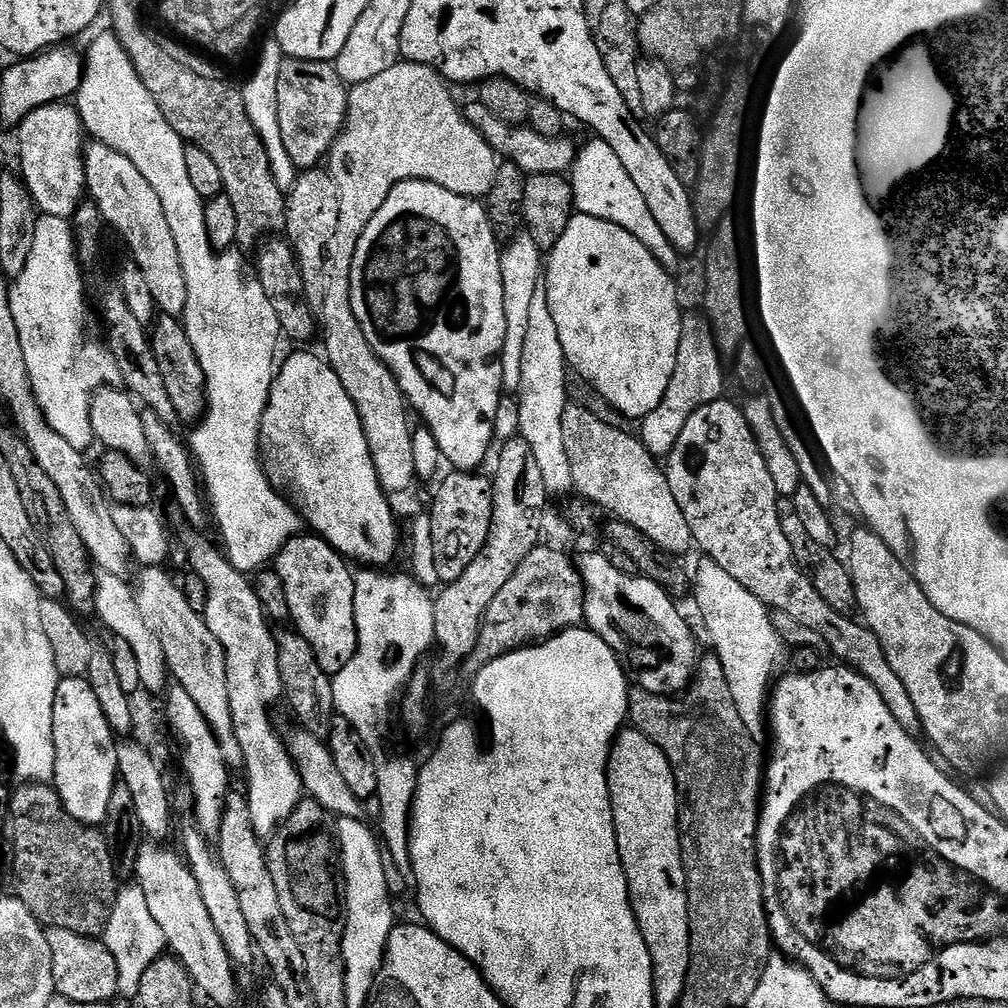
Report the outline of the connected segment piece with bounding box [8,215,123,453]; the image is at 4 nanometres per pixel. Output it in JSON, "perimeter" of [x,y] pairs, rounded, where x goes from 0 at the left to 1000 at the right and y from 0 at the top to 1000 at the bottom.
{"perimeter":[[[41,213],[36,219],[36,231],[34,232],[34,244],[30,250],[29,259],[26,260],[25,267],[22,268],[20,274],[15,275],[14,281],[11,283],[8,299],[10,300],[10,308],[14,312],[14,319],[18,323],[18,335],[22,341],[22,347],[25,351],[26,367],[30,371],[30,379],[32,386],[36,392],[36,398],[40,400],[44,407],[44,414],[50,419],[50,423],[58,430],[62,431],[62,435],[65,435],[65,438],[69,438],[69,442],[78,448],[86,449],[90,440],[94,439],[92,431],[92,420],[89,419],[89,403],[91,402],[91,394],[93,390],[102,384],[120,384],[122,377],[120,368],[116,361],[111,358],[111,352],[106,344],[100,343],[95,345],[95,341],[91,337],[83,337],[83,278],[79,275],[81,269],[80,263],[76,259],[75,240],[72,238],[72,223],[68,221],[63,214],[46,214]]]}

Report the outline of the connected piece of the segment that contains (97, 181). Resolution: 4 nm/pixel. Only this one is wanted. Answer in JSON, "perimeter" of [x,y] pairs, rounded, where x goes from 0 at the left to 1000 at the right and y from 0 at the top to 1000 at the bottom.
{"perimeter":[[[103,141],[103,143],[88,142],[83,149],[83,182],[85,184],[86,193],[89,195],[90,201],[95,203],[97,209],[102,214],[102,221],[112,226],[117,233],[123,237],[125,245],[131,249],[129,254],[130,261],[137,264],[137,268],[141,272],[141,276],[145,276],[145,284],[149,284],[149,292],[153,296],[156,307],[164,313],[173,313],[176,315],[182,314],[183,305],[185,304],[185,278],[181,272],[181,260],[177,256],[177,246],[173,244],[173,234],[169,232],[169,224],[165,220],[165,208],[161,208],[161,200],[157,197],[157,192],[153,192],[153,185],[149,185],[149,181],[145,181],[145,177],[141,177],[141,173],[137,173],[137,165],[133,165],[133,161],[129,161],[129,157],[125,157],[121,153],[117,153],[117,149],[113,149],[110,142]]]}

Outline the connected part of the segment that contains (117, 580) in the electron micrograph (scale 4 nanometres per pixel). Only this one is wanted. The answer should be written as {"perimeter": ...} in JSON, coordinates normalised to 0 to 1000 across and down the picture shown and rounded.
{"perimeter":[[[101,566],[95,567],[94,610],[99,611],[100,617],[111,626],[112,632],[121,634],[133,645],[133,650],[137,655],[140,683],[152,688],[158,688],[159,686],[162,688],[169,679],[165,649],[161,649],[161,641],[157,637],[157,632],[146,623],[145,617],[137,605],[132,580],[124,572],[105,569]]]}

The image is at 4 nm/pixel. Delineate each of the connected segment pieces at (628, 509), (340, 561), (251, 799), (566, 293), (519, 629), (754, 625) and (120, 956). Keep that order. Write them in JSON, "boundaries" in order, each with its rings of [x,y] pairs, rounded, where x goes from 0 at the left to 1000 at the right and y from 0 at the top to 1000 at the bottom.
{"boundaries":[[[[564,400],[558,411],[558,436],[562,438],[562,454],[565,454],[567,483],[596,509],[625,518],[629,526],[637,526],[657,546],[676,550],[688,540],[685,518],[681,518],[681,510],[665,490],[662,467],[651,461],[652,453],[645,451],[635,436],[625,430],[601,423],[585,407]]],[[[295,530],[279,544],[272,557],[272,566],[284,581],[289,618],[293,626],[308,637],[319,665],[331,672],[353,648],[351,581],[353,573],[346,557],[313,530]]],[[[202,532],[187,536],[187,560],[200,577],[204,577],[206,596],[200,609],[208,629],[216,633],[224,649],[224,677],[228,685],[228,708],[232,712],[232,728],[242,749],[240,766],[246,769],[244,789],[248,800],[248,815],[259,831],[273,829],[279,817],[298,799],[303,789],[302,777],[290,754],[287,739],[278,735],[266,701],[279,693],[282,682],[276,669],[274,632],[254,592],[251,576],[243,568],[232,565],[221,547]]],[[[571,212],[568,213],[565,224],[562,224],[562,232],[554,236],[554,244],[550,244],[550,248],[543,255],[542,273],[546,312],[550,312],[550,320],[554,323],[554,336],[558,339],[563,364],[572,368],[597,395],[605,399],[606,403],[611,404],[617,412],[624,415],[637,415],[645,411],[645,407],[649,407],[649,403],[657,399],[657,391],[661,391],[661,383],[665,383],[665,375],[669,375],[669,363],[673,359],[677,307],[675,307],[675,298],[671,295],[671,282],[667,279],[668,271],[658,266],[653,256],[649,256],[649,252],[645,252],[645,248],[641,248],[641,244],[637,244],[637,240],[633,240],[633,236],[625,232],[625,228],[617,228],[617,224],[609,224],[609,220],[604,218]]],[[[533,542],[526,550],[522,550],[522,558],[514,562],[510,573],[506,573],[506,577],[502,577],[502,581],[498,581],[498,586],[491,591],[490,597],[486,597],[470,646],[470,655],[473,655],[473,660],[485,659],[490,653],[509,647],[512,643],[539,637],[556,627],[562,627],[565,623],[580,618],[579,575],[575,572],[574,563],[562,549],[555,548],[552,544],[540,543]]],[[[699,552],[693,555],[687,571],[687,591],[690,593],[702,633],[716,657],[736,717],[750,737],[757,737],[760,732],[764,673],[776,644],[775,633],[766,619],[763,604],[754,594],[744,589],[707,555]]],[[[129,877],[116,884],[113,903],[109,907],[109,915],[103,921],[101,934],[113,948],[118,964],[118,987],[130,992],[140,980],[141,967],[148,958],[164,945],[166,937],[161,919],[154,914],[146,898],[145,889],[138,878]]]]}

